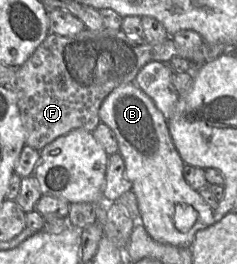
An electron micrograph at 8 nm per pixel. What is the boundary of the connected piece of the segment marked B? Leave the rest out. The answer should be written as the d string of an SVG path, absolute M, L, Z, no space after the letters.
M135 83L114 89L102 102L99 118L115 134L126 177L132 183L139 209L135 225L142 224L159 243L190 248L196 233L215 220L213 210L183 177L185 163L171 138L168 120Z

